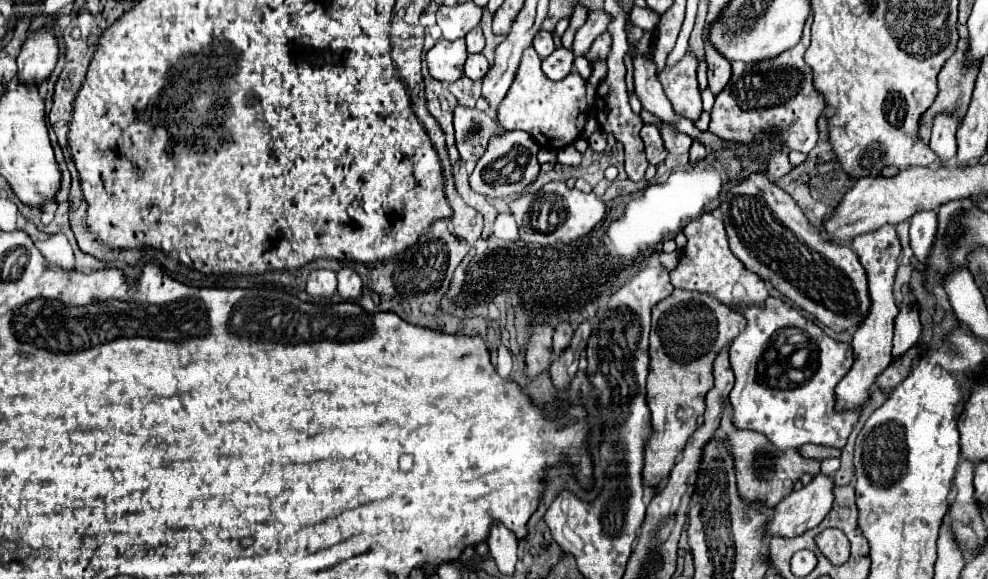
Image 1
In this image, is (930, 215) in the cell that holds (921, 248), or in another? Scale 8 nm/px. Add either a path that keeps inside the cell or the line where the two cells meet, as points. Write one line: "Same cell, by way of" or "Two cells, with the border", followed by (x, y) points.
Same cell, by way of (923, 243)

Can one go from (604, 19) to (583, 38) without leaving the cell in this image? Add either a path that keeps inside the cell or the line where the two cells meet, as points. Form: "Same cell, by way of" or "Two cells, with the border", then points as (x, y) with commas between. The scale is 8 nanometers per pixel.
Same cell, by way of (584, 38)

